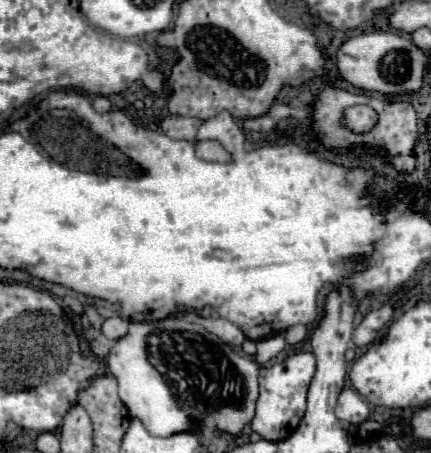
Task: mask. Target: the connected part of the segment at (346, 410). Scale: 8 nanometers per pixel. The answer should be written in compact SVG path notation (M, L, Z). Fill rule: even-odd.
M344 388L340 392L338 404L336 404L336 416L344 422L362 424L362 422L368 420L370 410L368 410L364 398L354 388Z

